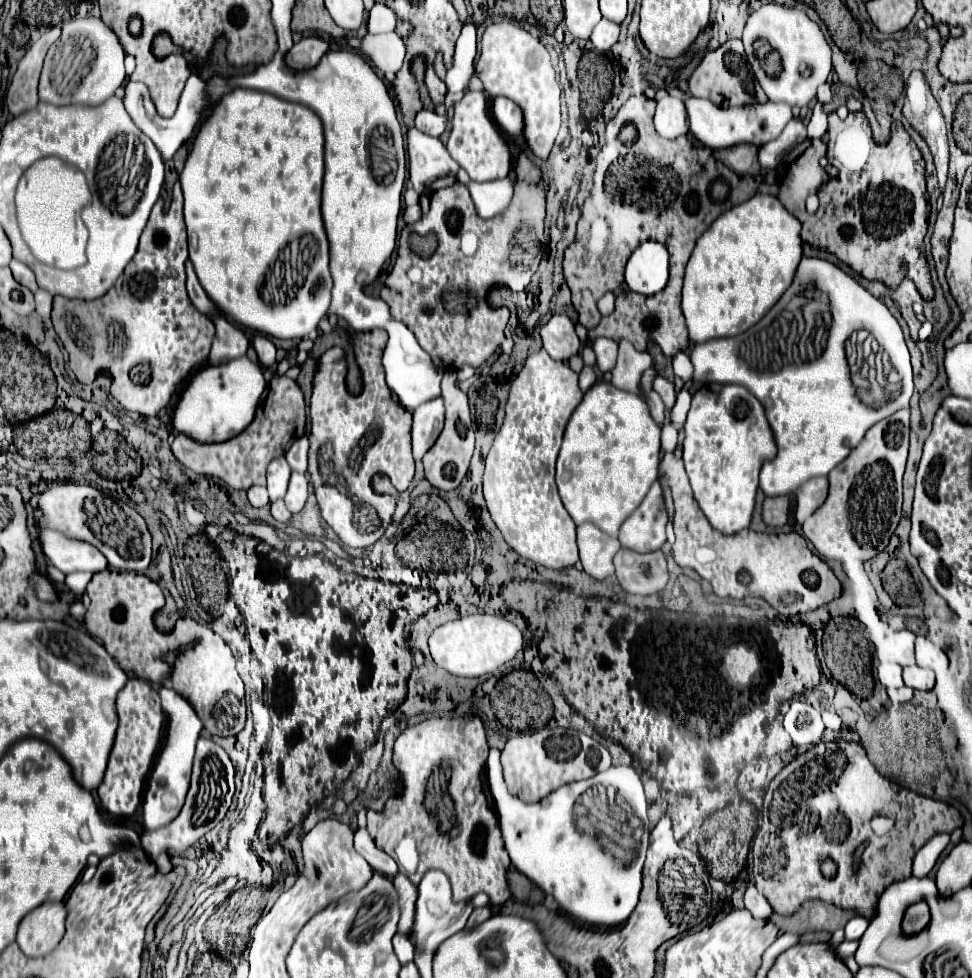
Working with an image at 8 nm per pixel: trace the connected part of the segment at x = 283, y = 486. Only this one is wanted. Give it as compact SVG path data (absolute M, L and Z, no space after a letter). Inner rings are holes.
M285 457L271 461L271 465L267 469L267 491L269 491L271 501L283 499L283 495L287 491L287 481L289 481L289 465L287 465Z

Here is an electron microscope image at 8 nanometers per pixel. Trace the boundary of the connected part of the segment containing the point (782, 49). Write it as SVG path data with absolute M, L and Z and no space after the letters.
M763 5L749 15L743 31L743 45L749 59L753 59L751 43L761 37L767 39L769 45L781 55L781 65L783 65L783 71L775 81L767 81L767 75L761 73L761 69L753 67L755 77L763 87L763 91L767 93L769 101L775 103L783 101L789 105L805 107L815 97L817 87L825 83L831 73L831 47L827 45L819 25L811 21L801 9L785 7L785 5Z

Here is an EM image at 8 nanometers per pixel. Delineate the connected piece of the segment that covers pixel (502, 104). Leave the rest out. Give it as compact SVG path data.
M495 97L493 99L493 105L491 105L491 113L493 113L493 119L495 123L509 135L509 137L517 137L521 135L521 129L523 129L523 115L521 115L521 109L509 101L507 97Z

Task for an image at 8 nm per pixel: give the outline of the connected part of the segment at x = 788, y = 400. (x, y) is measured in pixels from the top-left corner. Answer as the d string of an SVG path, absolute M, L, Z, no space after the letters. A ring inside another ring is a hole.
M819 257L801 259L793 285L757 325L737 337L695 343L689 351L689 359L693 363L693 381L739 383L765 407L779 449L775 459L763 461L759 473L759 487L769 497L789 495L807 479L827 475L855 445L859 445L863 435L877 421L909 407L913 395L909 349L897 319L851 275ZM803 287L807 289L801 295ZM795 297L797 303L791 305ZM859 329L873 333L889 355L893 367L899 371L903 383L903 393L877 411L861 403L857 397L845 359L845 341ZM819 335L823 337L823 343Z

